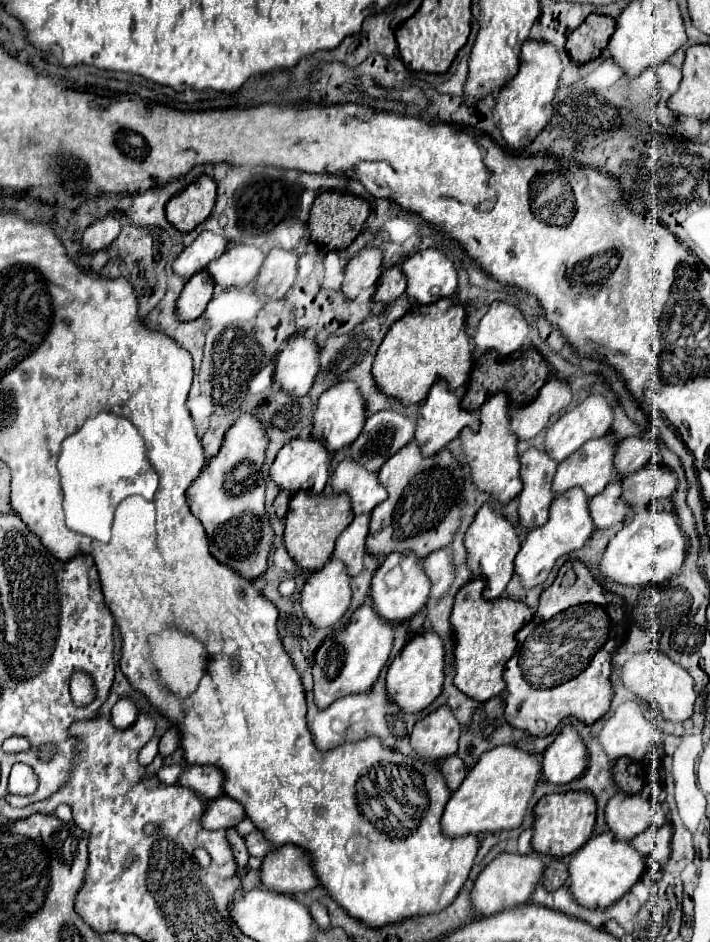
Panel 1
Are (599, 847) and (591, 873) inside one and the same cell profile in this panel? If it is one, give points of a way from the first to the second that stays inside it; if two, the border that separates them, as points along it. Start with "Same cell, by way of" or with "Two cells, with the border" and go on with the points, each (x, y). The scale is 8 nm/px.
Same cell, by way of (592, 862)

